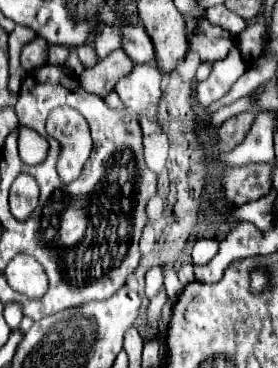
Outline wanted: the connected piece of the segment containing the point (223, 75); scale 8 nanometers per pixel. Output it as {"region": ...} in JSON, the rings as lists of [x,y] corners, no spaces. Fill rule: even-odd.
{"region":[[[232,46],[228,56],[220,62],[214,62],[210,76],[196,86],[196,100],[202,106],[208,106],[220,100],[232,88],[232,84],[244,74],[244,70],[246,70],[246,64],[240,56],[240,50],[238,46]]]}

